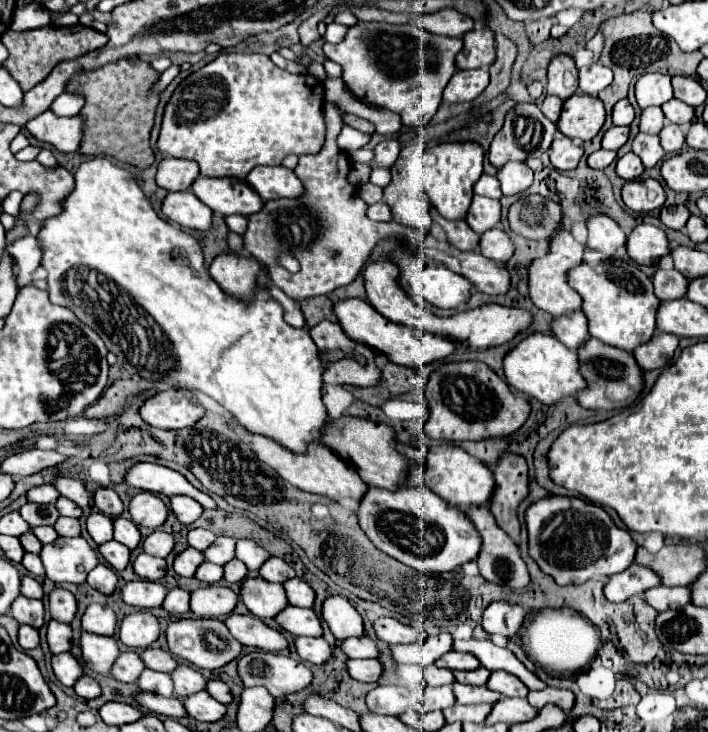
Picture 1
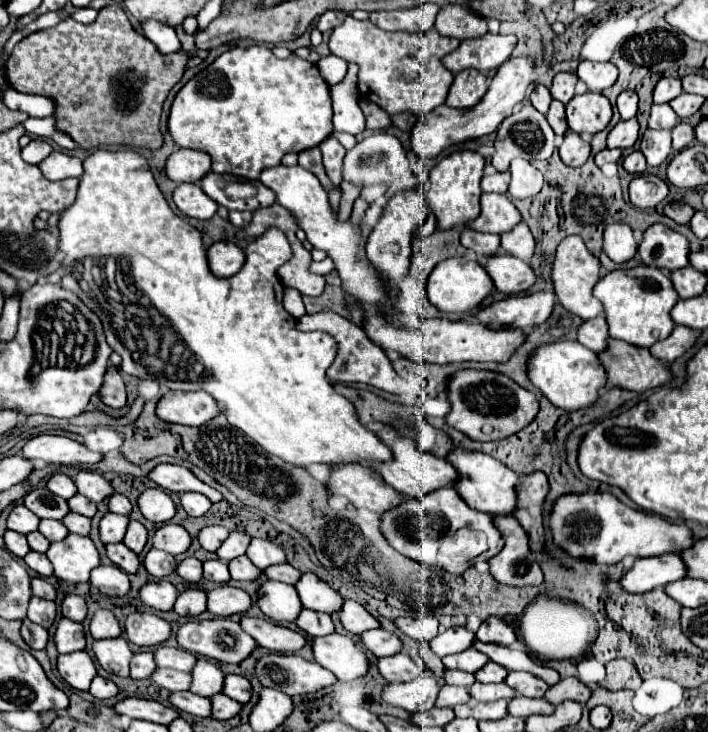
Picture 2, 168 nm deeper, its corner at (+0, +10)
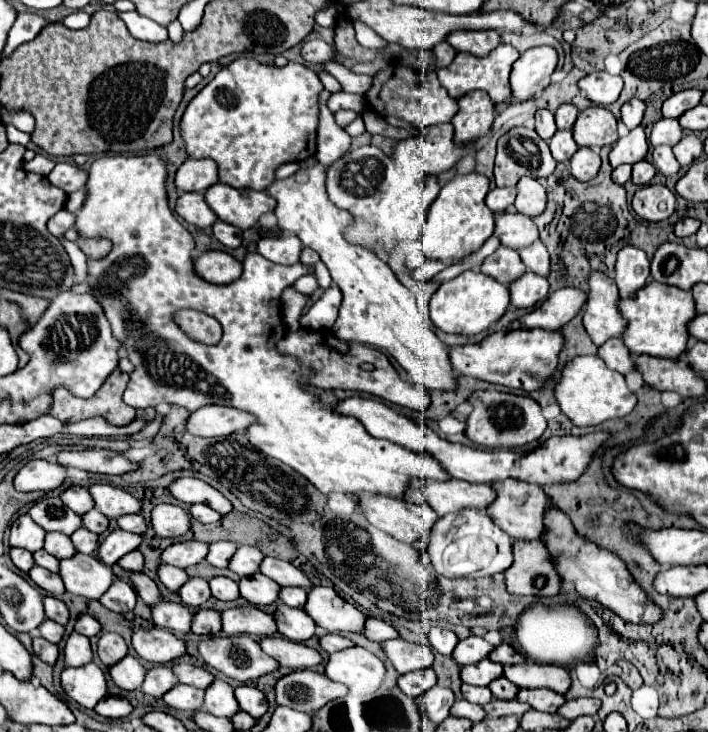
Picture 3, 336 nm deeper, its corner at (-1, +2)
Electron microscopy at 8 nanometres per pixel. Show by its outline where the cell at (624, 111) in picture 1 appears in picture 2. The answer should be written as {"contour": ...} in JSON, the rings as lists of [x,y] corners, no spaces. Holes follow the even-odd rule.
{"contour":[[[624,91],[618,97],[616,105],[618,105],[622,119],[632,119],[632,117],[636,117],[636,111],[638,111],[638,95],[634,91]]]}

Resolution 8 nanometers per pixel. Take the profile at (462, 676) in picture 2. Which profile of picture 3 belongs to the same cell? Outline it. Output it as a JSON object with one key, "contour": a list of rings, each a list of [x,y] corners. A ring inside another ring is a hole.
{"contour":[[[463,685],[461,687],[463,691],[463,697],[471,703],[479,703],[479,705],[485,705],[493,699],[493,693],[489,691],[489,687],[473,687],[473,685]]]}

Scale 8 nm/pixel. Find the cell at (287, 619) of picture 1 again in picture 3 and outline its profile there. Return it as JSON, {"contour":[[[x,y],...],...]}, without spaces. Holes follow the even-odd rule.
{"contour":[[[327,633],[327,635],[321,635],[321,647],[327,651],[327,653],[335,653],[335,651],[343,651],[343,649],[349,649],[353,647],[355,643],[343,635],[333,635],[333,633]]]}

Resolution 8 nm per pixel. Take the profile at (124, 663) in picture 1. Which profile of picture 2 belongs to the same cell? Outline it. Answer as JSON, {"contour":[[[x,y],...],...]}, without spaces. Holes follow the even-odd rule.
{"contour":[[[150,651],[146,653],[134,653],[130,659],[130,677],[132,679],[144,679],[150,677],[150,673],[156,669],[154,657]]]}

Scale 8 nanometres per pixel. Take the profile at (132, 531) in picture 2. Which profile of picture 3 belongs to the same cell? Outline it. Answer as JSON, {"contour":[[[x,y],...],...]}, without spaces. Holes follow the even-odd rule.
{"contour":[[[139,551],[127,553],[127,557],[119,559],[119,567],[127,573],[139,573],[139,571],[143,571],[143,555]]]}

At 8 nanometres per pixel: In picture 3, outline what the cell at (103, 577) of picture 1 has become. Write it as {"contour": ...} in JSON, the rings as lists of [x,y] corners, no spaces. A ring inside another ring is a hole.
{"contour":[[[117,579],[111,585],[111,589],[99,601],[101,601],[101,605],[105,605],[113,613],[127,613],[127,611],[135,609],[137,593],[135,593],[135,589],[127,581]]]}

